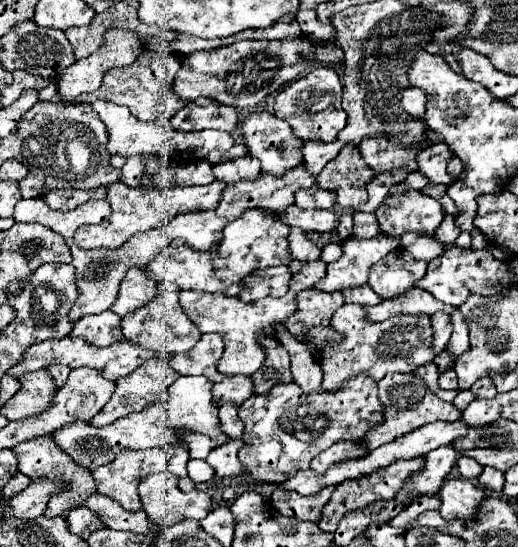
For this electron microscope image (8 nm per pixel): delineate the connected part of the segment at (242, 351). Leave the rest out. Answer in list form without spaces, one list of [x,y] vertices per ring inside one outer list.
[[[314,261],[306,263],[298,273],[292,275],[288,293],[284,297],[264,297],[258,301],[242,301],[240,297],[228,297],[224,293],[206,293],[206,291],[180,291],[180,305],[184,313],[194,321],[200,333],[218,333],[224,343],[226,343],[226,353],[222,353],[222,359],[218,361],[218,369],[226,375],[242,373],[242,375],[252,375],[256,369],[264,365],[266,351],[258,343],[258,337],[264,333],[268,337],[276,337],[276,325],[286,321],[294,309],[296,309],[296,291],[310,289],[316,281],[320,281],[326,273],[326,263],[324,261]]]

